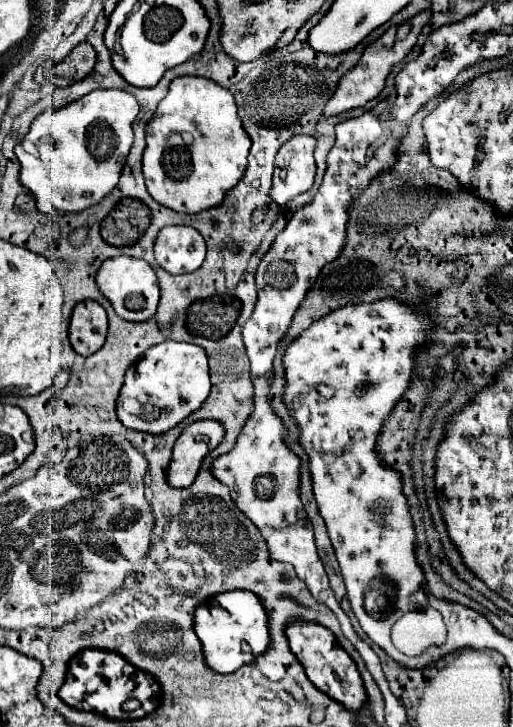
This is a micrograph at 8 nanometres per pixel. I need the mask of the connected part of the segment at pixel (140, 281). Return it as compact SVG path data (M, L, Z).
M114 256L102 262L98 274L96 274L96 286L98 290L110 300L114 312L124 320L142 322L154 316L160 300L160 288L156 274L148 262L134 256Z

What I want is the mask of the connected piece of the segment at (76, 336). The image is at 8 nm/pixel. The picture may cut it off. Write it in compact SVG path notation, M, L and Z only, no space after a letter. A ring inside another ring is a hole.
M94 300L76 304L70 320L70 344L80 356L90 356L102 348L106 340L108 318L104 308Z

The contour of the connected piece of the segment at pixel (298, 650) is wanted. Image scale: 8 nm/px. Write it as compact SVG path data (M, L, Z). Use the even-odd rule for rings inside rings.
M294 620L286 624L284 634L288 638L288 646L292 654L304 666L306 676L318 690L342 702L348 710L360 710L366 704L366 690L354 660L342 650L342 646L338 646L336 636L326 626L320 626L316 622L306 622L306 620Z

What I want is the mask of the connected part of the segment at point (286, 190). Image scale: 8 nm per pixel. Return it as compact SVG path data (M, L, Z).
M294 134L276 152L276 168L272 176L270 198L284 206L292 196L308 192L314 184L316 138L310 134Z

